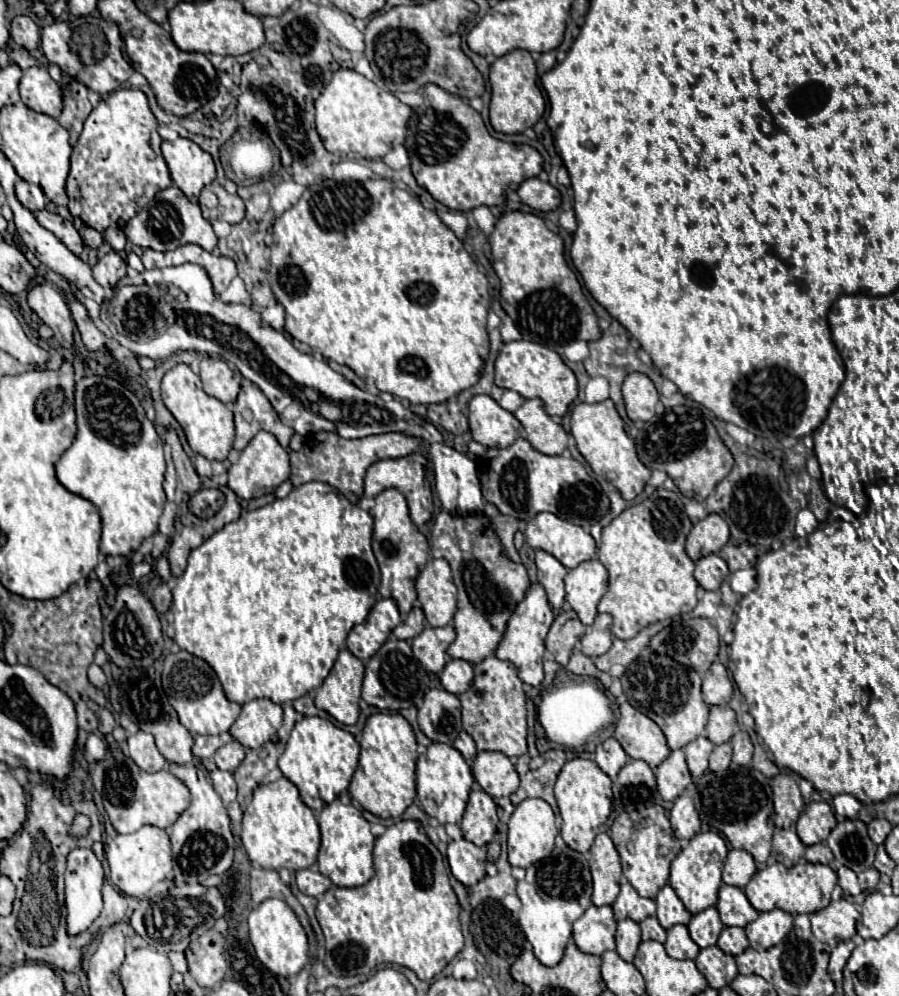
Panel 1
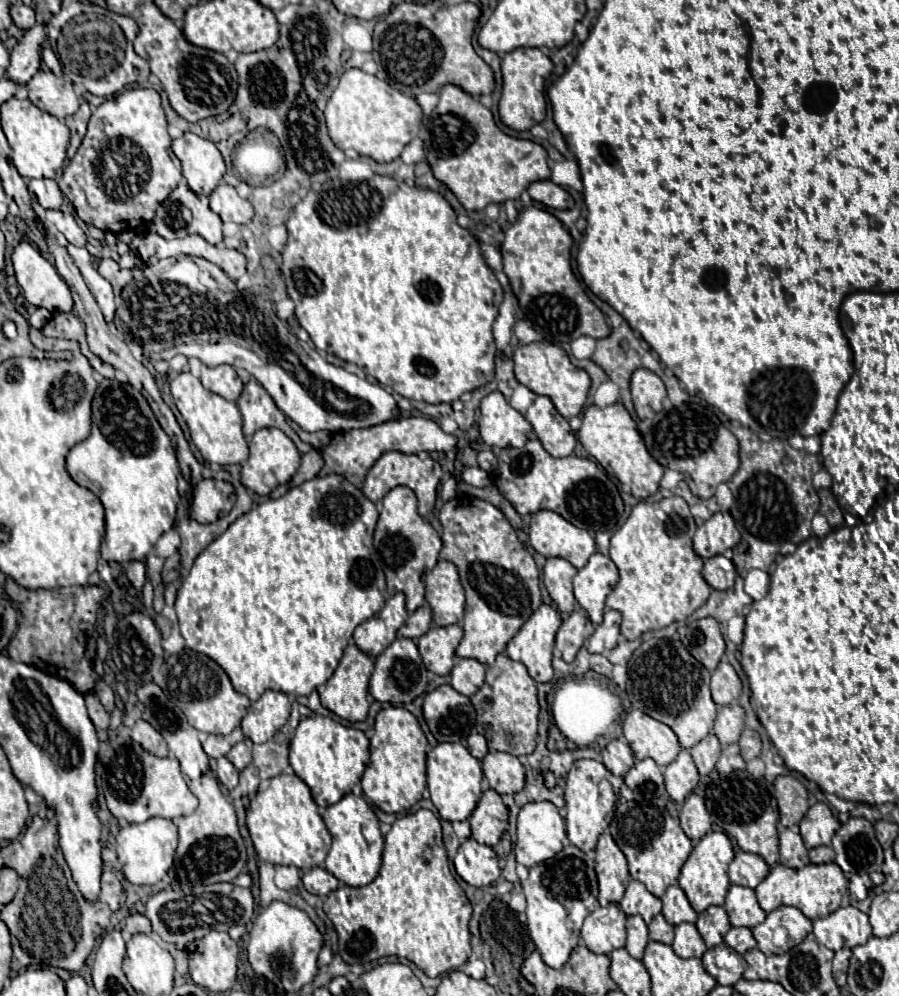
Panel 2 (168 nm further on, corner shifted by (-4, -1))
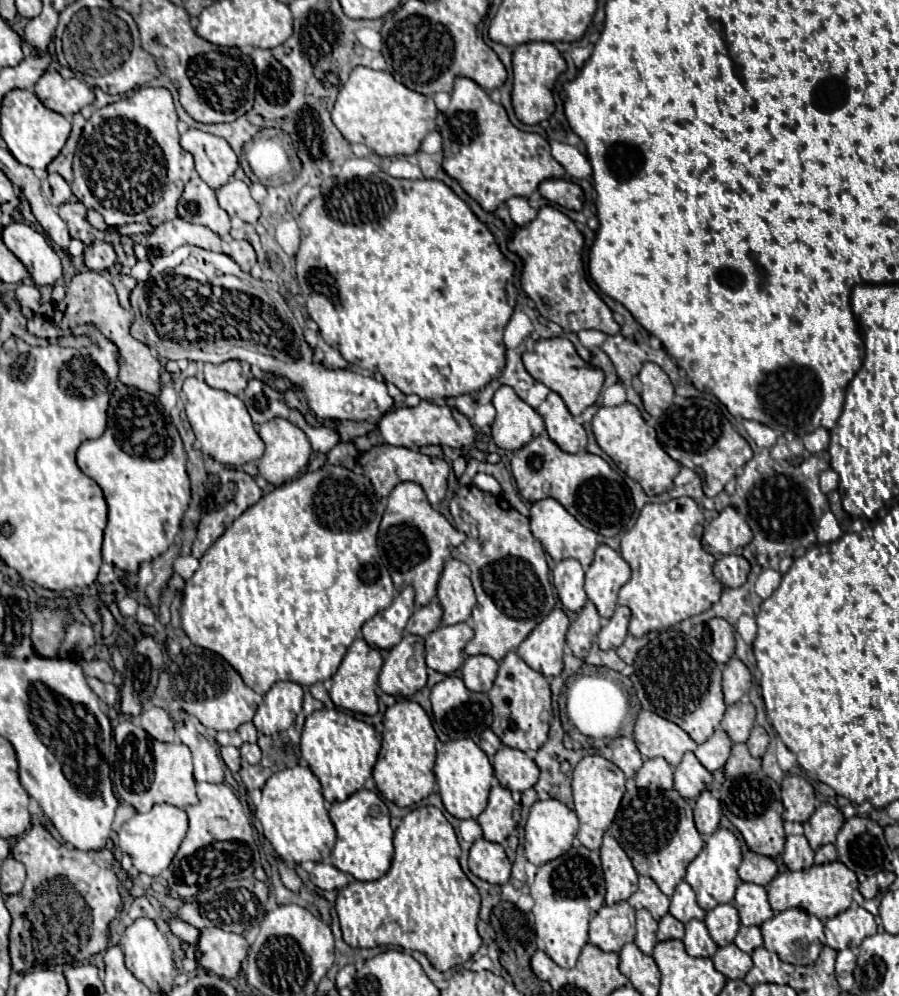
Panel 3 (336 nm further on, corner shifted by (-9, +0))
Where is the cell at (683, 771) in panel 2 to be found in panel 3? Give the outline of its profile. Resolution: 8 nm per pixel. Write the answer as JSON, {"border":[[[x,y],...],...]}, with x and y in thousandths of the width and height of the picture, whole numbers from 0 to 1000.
{"border":[[[772,755],[761,757],[759,765],[750,771],[750,791],[763,803],[770,803],[770,801],[779,799],[779,795],[783,795],[792,787],[792,783],[794,783],[792,775],[788,775],[776,765]]]}

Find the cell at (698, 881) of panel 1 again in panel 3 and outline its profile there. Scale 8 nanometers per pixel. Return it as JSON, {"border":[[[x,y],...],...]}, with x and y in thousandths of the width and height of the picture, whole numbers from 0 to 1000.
{"border":[[[801,831],[792,839],[788,839],[781,855],[768,865],[763,880],[761,880],[761,884],[772,892],[776,908],[783,914],[792,914],[799,908],[810,908],[816,904],[816,896],[819,896],[821,886],[823,886],[823,882],[821,882],[823,863],[825,863],[823,843],[819,841],[819,837],[814,833]]]}

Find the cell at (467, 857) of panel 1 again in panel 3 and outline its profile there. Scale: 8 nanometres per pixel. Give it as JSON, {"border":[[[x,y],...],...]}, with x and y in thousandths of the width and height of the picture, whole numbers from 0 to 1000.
{"border":[[[538,841],[529,843],[523,851],[523,859],[521,859],[521,869],[523,873],[545,886],[545,888],[565,888],[567,884],[567,873],[570,873],[570,865],[565,863],[561,851],[556,847],[543,845]]]}

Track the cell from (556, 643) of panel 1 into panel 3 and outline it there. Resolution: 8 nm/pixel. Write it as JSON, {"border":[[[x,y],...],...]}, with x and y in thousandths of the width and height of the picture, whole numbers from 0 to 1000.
{"border":[[[654,602],[652,608],[647,610],[647,614],[634,627],[632,637],[630,637],[630,647],[634,649],[634,653],[641,661],[652,661],[665,635],[667,635],[667,616],[665,616],[663,608]]]}

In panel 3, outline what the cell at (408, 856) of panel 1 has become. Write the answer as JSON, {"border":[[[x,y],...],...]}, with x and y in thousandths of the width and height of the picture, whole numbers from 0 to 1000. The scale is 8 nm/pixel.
{"border":[[[467,809],[456,813],[438,835],[438,861],[434,873],[416,886],[389,886],[378,894],[378,908],[374,902],[374,916],[378,912],[378,928],[385,948],[392,952],[416,952],[438,948],[449,954],[465,954],[483,962],[487,974],[496,976],[503,970],[516,968],[532,956],[536,942],[529,934],[534,898],[512,871],[512,847],[503,827],[485,809]]]}

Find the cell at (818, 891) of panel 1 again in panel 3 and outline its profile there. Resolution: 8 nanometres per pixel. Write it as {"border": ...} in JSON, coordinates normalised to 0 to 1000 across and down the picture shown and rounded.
{"border":[[[921,865],[914,869],[901,869],[888,876],[874,873],[865,878],[857,888],[854,888],[854,904],[861,916],[870,916],[877,912],[890,912],[897,914],[899,918],[910,920],[912,924],[928,922],[930,918],[939,916],[948,908],[948,898],[954,892],[954,882],[943,873],[937,865]]]}

